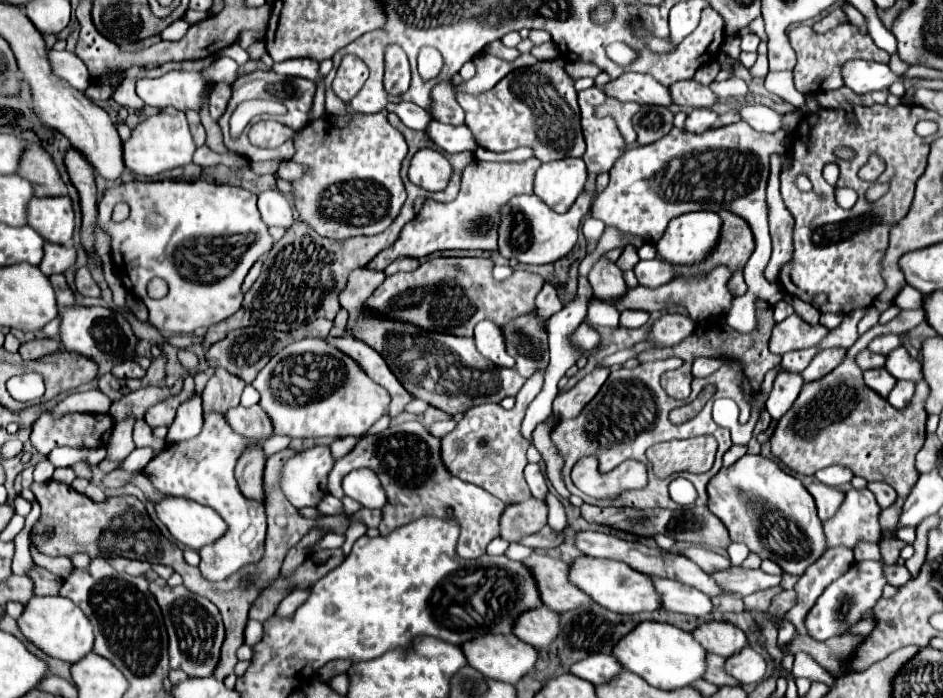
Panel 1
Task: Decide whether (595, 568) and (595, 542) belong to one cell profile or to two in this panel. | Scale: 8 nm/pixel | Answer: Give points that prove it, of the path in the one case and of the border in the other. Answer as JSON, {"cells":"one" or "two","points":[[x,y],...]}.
{"cells":"two","points":[[582,554],[625,563],[634,571],[639,571],[652,578]]}

